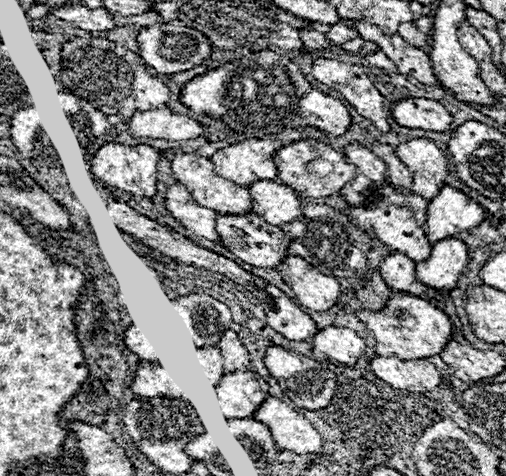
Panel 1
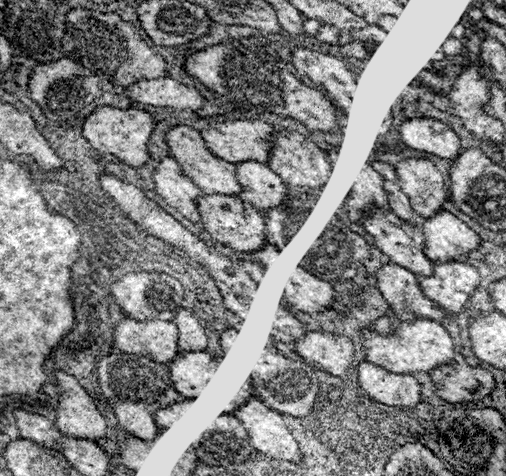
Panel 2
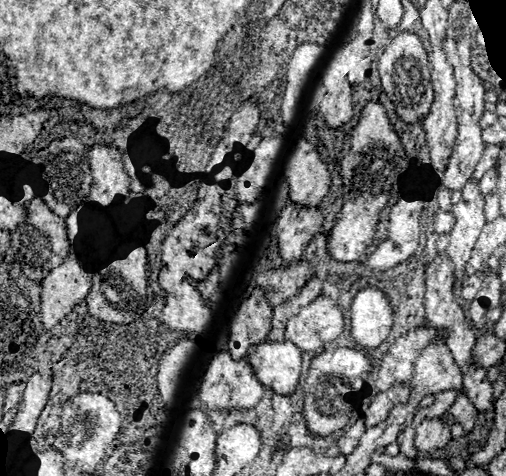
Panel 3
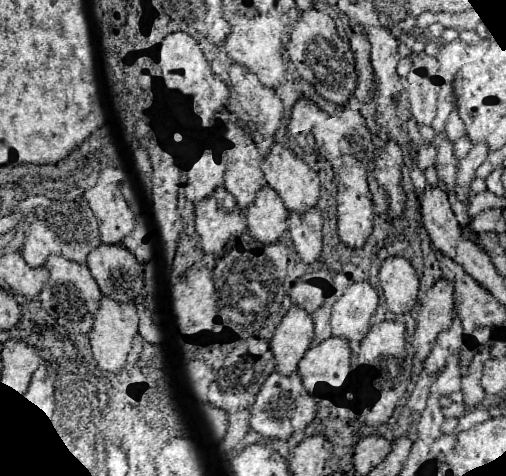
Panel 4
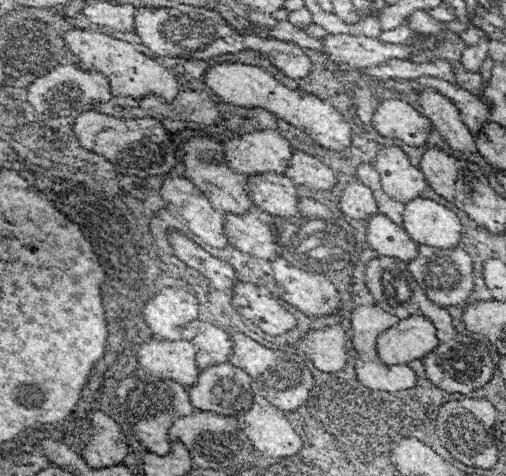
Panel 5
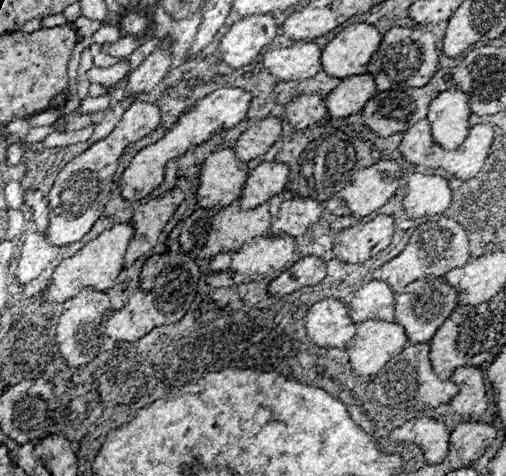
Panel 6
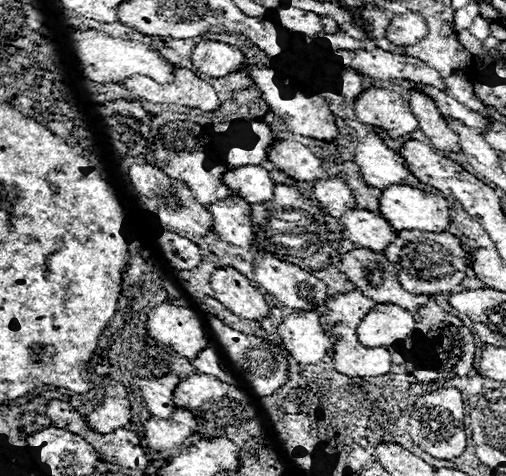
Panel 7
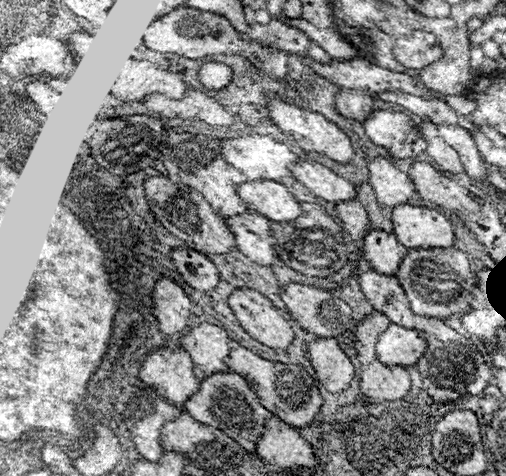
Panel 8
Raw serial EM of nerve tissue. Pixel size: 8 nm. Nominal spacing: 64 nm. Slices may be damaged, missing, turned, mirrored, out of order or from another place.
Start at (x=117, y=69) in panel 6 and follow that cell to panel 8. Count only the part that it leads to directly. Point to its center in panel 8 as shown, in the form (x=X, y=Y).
(x=293, y=8)

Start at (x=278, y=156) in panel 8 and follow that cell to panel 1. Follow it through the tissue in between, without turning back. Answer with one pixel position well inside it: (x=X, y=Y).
(x=245, y=161)

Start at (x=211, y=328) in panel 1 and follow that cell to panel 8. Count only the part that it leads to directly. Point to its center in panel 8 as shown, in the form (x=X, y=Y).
(x=171, y=305)

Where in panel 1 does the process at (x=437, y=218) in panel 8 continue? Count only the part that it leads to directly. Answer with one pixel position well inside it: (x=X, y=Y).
(x=448, y=214)

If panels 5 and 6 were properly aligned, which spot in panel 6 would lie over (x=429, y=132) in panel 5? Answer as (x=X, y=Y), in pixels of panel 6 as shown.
(x=263, y=19)

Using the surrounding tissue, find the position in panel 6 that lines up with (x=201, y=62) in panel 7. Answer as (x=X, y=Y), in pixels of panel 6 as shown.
(x=138, y=190)

